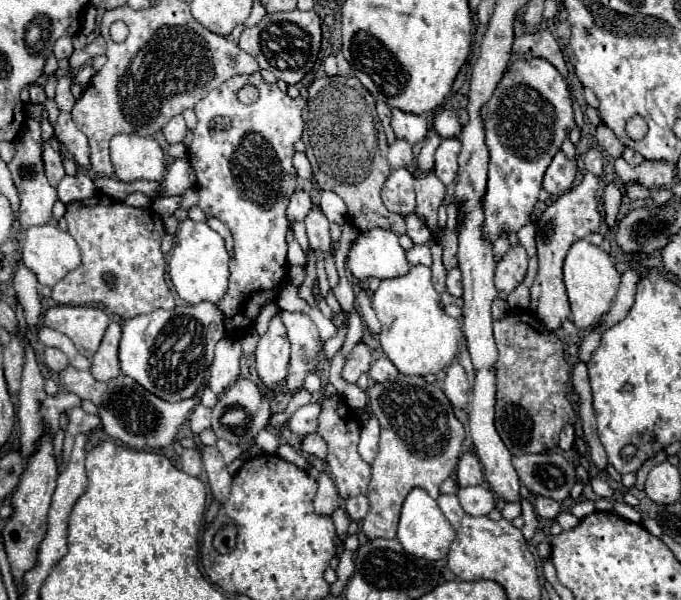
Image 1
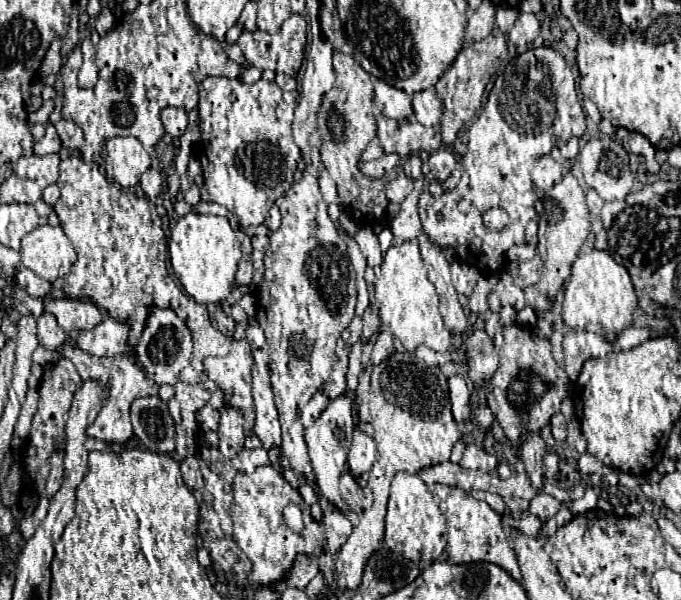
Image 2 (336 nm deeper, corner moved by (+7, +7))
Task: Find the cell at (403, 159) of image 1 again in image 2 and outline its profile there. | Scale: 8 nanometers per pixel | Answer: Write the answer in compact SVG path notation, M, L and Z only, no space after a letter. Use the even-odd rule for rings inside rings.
M416 153L408 157L408 161L404 165L404 173L406 173L406 177L410 177L414 181L422 179L422 161L420 161L420 157Z

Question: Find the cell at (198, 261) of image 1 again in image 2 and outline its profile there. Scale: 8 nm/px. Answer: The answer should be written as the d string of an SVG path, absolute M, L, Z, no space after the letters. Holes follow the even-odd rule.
M200 213L184 215L182 219L178 219L178 223L170 233L168 253L172 269L190 297L194 297L198 303L204 305L222 303L224 299L228 299L242 253L240 241L236 239L236 233L226 217Z

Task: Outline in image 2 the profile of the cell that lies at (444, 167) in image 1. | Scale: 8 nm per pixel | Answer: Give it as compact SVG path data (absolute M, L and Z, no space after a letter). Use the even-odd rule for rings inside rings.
M440 147L440 149L432 151L428 163L430 163L430 169L432 169L434 177L440 183L446 181L450 177L450 173L454 171L454 167L456 167L456 159L454 159L452 151L448 151L448 147Z

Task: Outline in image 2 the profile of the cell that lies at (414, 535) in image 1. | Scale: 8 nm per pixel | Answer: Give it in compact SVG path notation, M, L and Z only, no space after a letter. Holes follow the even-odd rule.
M398 473L390 487L390 499L388 499L388 513L386 513L386 533L384 543L390 551L414 561L414 563L426 563L430 565L436 561L442 551L446 549L446 519L440 513L438 505L432 499L430 489L418 475L410 473Z

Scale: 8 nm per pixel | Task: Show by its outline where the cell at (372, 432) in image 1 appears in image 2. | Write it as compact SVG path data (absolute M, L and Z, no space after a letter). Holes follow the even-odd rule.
M356 427L354 429L354 441L352 441L352 447L348 451L348 471L352 475L370 473L376 459L378 459L378 451L376 451L374 439Z

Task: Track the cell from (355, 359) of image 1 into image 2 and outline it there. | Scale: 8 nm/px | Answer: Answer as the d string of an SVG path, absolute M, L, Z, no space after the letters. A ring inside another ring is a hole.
M368 307L366 313L364 313L364 317L362 317L362 321L364 321L362 341L368 341L374 333L380 331L380 317L378 317L378 313L376 313L372 307Z

